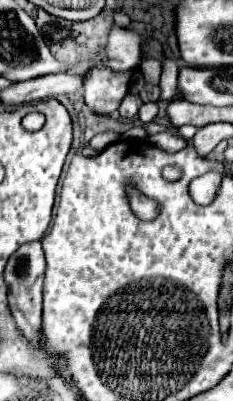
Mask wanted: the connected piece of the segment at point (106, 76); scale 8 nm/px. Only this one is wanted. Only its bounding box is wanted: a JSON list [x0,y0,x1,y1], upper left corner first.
[83,67,131,115]

